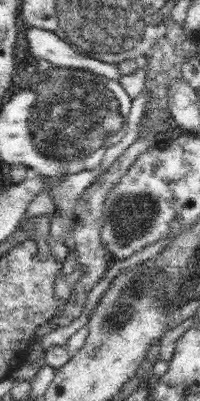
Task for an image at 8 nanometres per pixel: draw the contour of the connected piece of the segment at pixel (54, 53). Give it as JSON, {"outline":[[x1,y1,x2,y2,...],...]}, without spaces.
{"outline":[[31,28,27,31,29,50,35,58,44,58,53,62,54,66,77,66,87,68,104,77,119,80,116,63,101,61,101,59,89,57,78,51,76,47,53,32,45,29]]}

